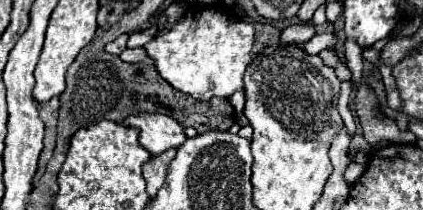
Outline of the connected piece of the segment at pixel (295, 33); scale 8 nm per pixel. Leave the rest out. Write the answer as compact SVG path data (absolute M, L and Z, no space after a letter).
M295 24L295 26L289 26L281 32L281 42L285 44L305 44L309 42L313 36L315 36L315 28L311 24Z

